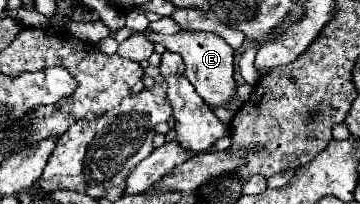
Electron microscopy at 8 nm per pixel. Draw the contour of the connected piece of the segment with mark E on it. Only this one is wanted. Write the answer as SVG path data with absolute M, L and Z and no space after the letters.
M137 31L139 35L147 37L151 43L165 45L167 51L179 53L185 63L185 77L191 81L195 91L207 105L225 105L235 97L235 81L233 81L233 49L225 43L223 37L217 33L207 31L179 31L173 35L163 35L155 31Z

